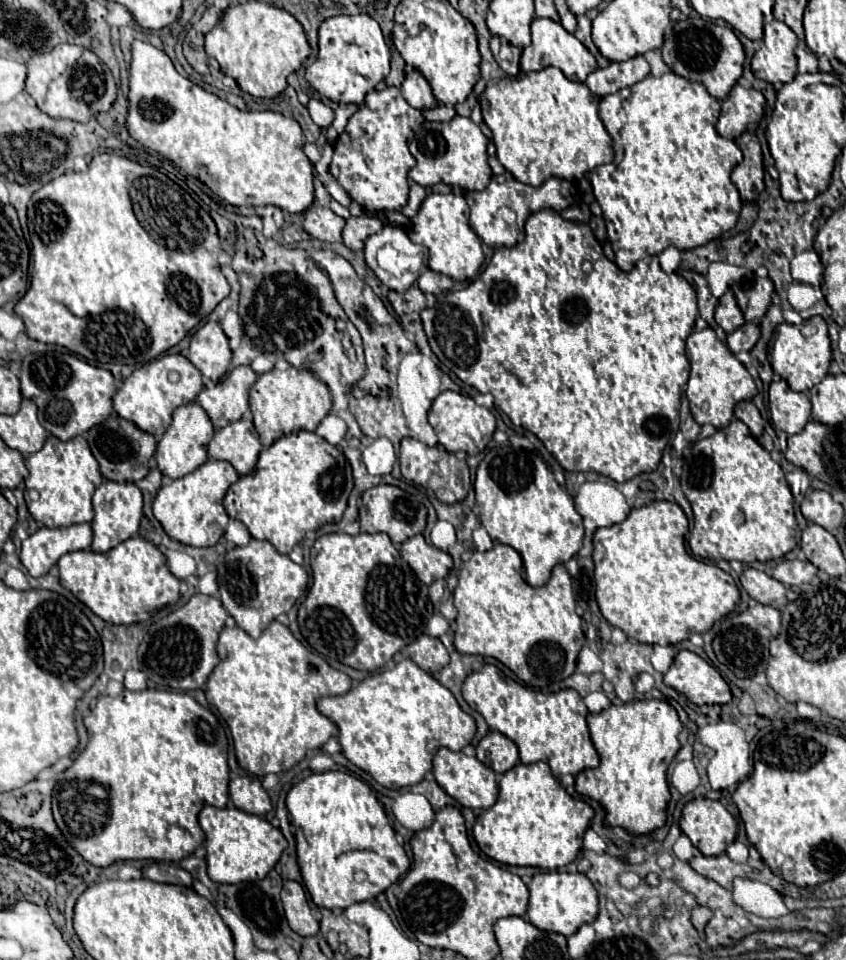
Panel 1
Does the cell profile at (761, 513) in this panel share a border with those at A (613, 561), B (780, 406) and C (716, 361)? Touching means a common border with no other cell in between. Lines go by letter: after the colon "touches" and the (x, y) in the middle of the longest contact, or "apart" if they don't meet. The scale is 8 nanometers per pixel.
A: touches (686, 543)
B: apart
C: touches (726, 425)

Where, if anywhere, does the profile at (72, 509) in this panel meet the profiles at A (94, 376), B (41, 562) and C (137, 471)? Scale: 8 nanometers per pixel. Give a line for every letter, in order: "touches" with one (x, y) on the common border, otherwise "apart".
A: touches (63, 440)
B: touches (64, 525)
C: touches (93, 456)

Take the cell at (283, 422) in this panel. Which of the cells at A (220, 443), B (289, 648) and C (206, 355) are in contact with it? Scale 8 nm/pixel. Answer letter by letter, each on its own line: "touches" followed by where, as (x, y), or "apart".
A: touches (256, 431)
B: apart
C: apart

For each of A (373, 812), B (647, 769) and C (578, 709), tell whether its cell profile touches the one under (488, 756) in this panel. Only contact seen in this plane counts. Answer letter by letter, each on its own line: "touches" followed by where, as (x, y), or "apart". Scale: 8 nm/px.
A: apart
B: apart
C: touches (510, 740)

